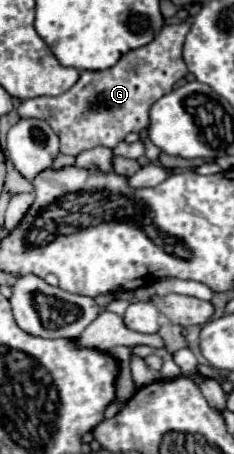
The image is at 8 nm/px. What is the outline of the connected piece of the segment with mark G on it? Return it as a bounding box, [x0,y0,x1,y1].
[19,22,189,156]

